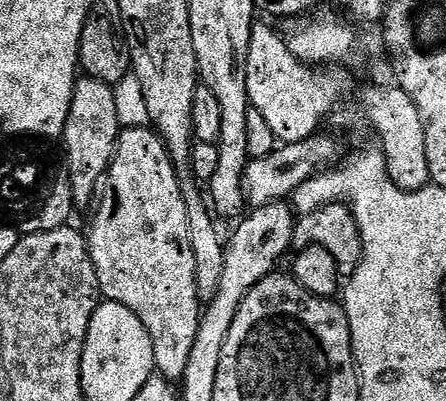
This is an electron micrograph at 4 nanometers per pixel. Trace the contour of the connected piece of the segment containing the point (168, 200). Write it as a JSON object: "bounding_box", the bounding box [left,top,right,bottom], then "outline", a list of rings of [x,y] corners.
{"bounding_box":[88,126,204,380],"outline":[[[146,126],[123,129],[118,135],[118,149],[114,152],[114,160],[104,178],[106,191],[102,198],[106,202],[99,204],[98,211],[94,214],[94,223],[88,229],[90,258],[94,262],[94,271],[98,274],[101,297],[108,302],[124,304],[132,312],[136,312],[154,345],[155,367],[160,371],[161,377],[167,380],[185,379],[204,313],[196,278],[196,252],[192,246],[191,207],[186,206],[177,173],[179,171],[161,134]]]}

